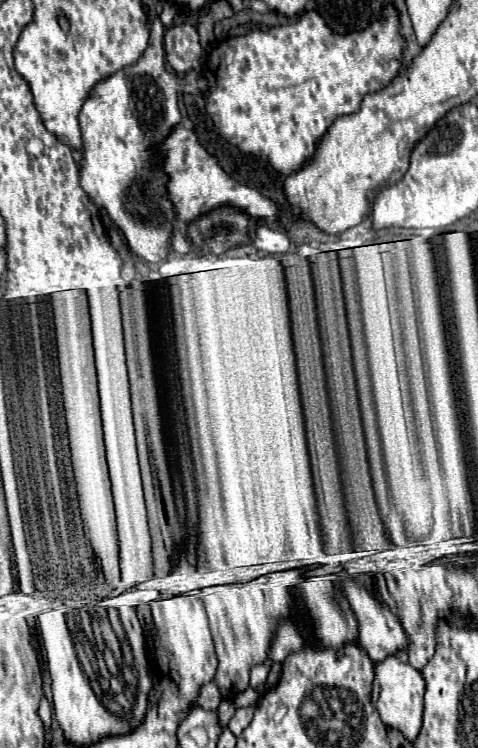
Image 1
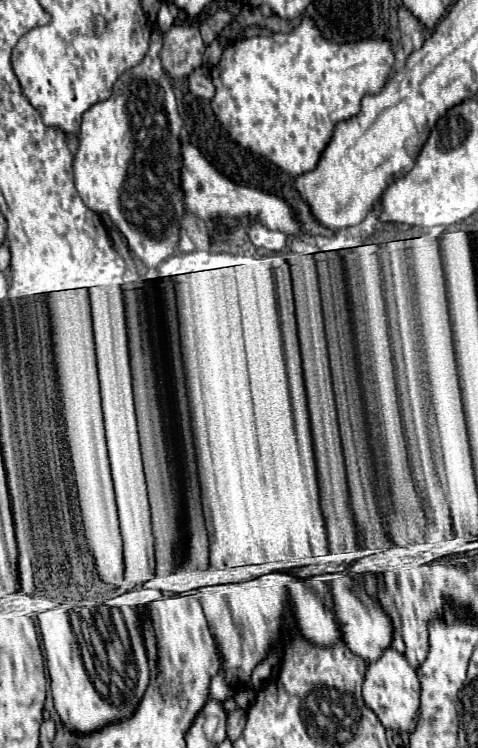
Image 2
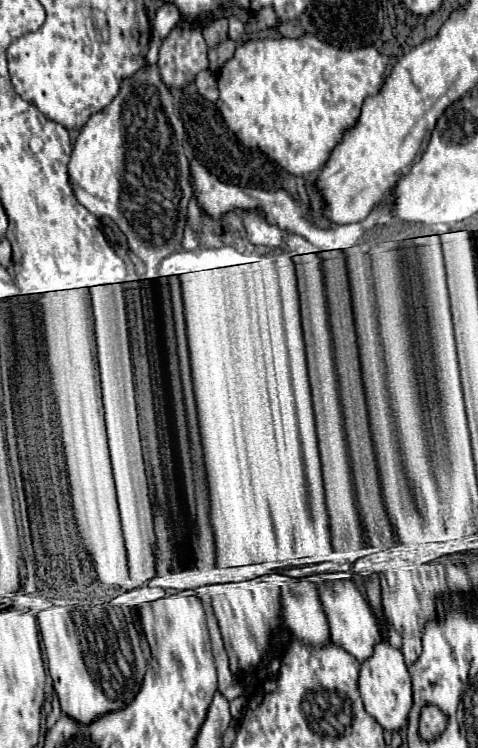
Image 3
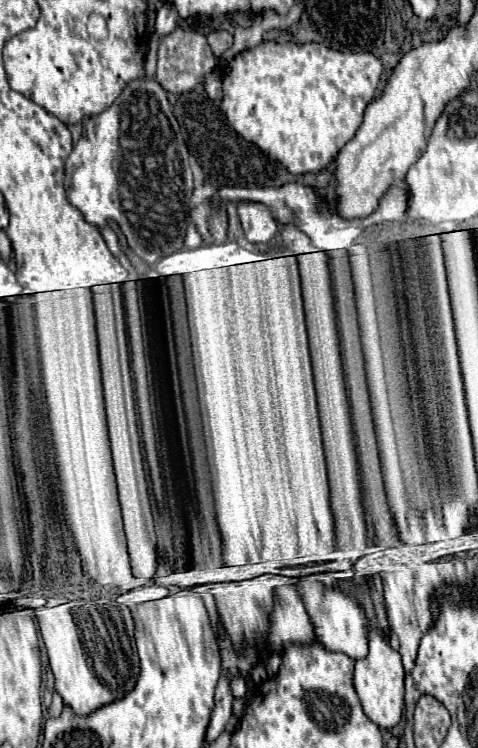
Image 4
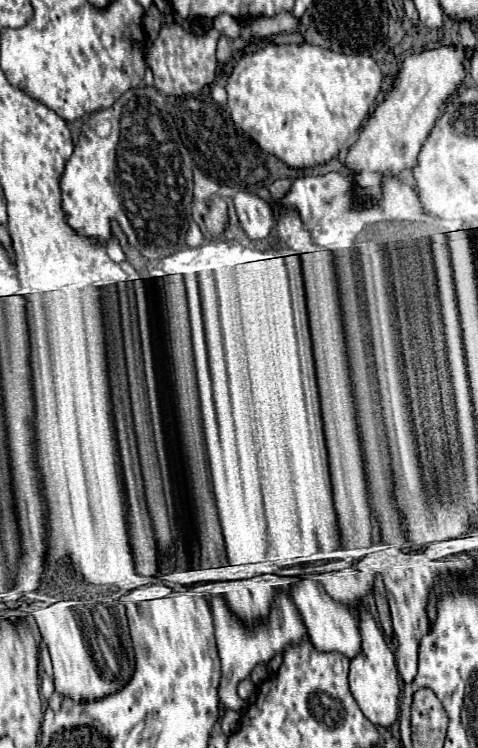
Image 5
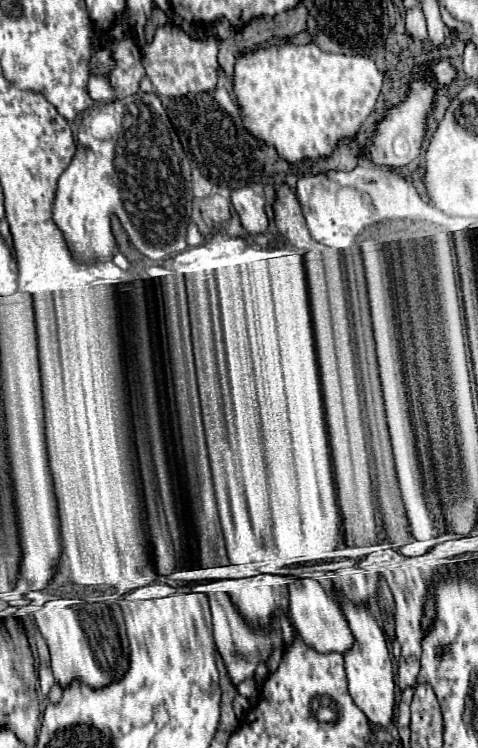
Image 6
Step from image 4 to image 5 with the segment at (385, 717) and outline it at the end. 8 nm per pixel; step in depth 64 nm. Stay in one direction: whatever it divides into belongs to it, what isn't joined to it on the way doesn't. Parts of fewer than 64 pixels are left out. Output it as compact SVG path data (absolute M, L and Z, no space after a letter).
M358 610L356 620L358 620L360 638L362 638L362 650L350 660L350 692L358 702L360 710L364 712L364 716L372 724L390 726L398 718L398 696L400 696L394 654L384 642L384 636L368 610Z

